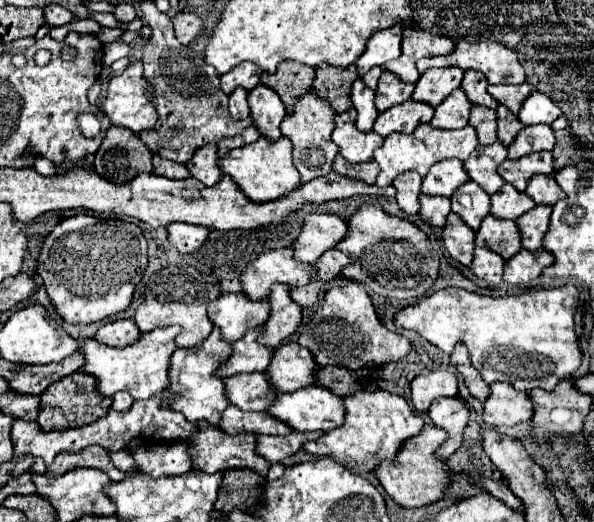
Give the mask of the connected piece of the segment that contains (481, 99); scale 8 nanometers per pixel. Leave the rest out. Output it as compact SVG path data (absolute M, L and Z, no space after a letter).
M465 71L465 77L461 81L461 89L465 91L467 99L473 105L483 105L489 109L497 109L497 101L487 93L487 81L477 71Z

